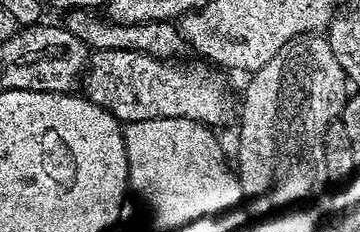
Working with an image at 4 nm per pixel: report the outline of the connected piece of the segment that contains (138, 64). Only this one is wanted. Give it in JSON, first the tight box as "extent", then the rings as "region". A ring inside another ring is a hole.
{"extent":[82,49,238,127],"region":[[[98,49],[88,58],[88,67],[82,74],[83,96],[112,113],[121,122],[146,121],[155,117],[186,117],[191,121],[199,121],[201,125],[217,127],[228,125],[237,120],[238,105],[232,102],[232,93],[224,83],[219,68],[207,60],[200,60],[190,65],[179,65],[176,59],[151,57],[139,53],[136,49]]]}

